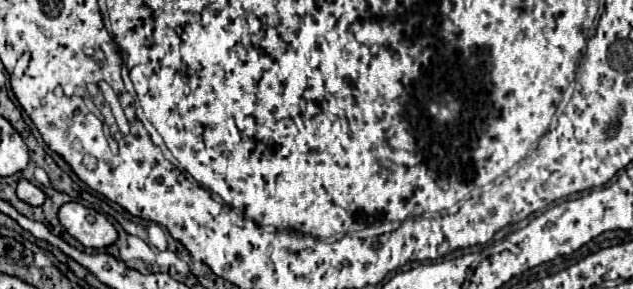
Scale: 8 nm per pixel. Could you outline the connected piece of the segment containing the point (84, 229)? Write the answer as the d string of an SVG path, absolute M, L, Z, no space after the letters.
M63 203L57 211L65 231L81 241L85 247L107 247L117 241L115 227L95 209L83 207L81 203Z

